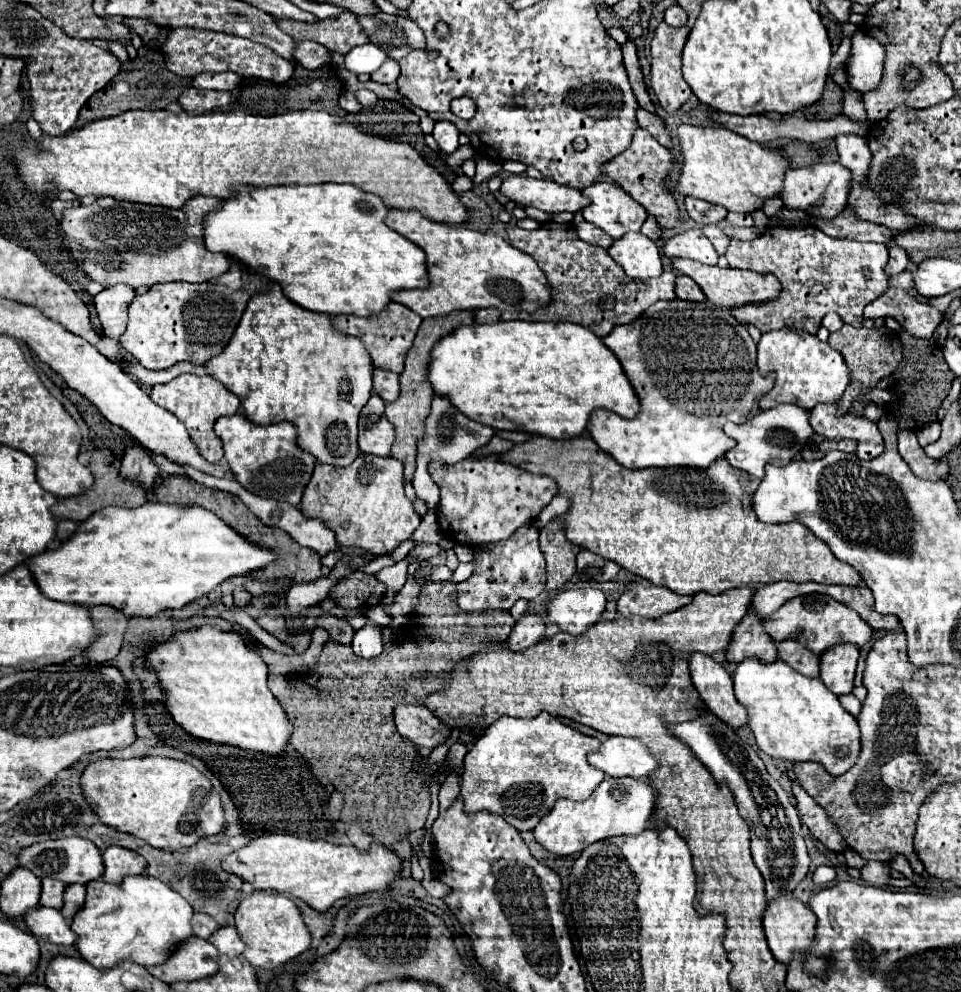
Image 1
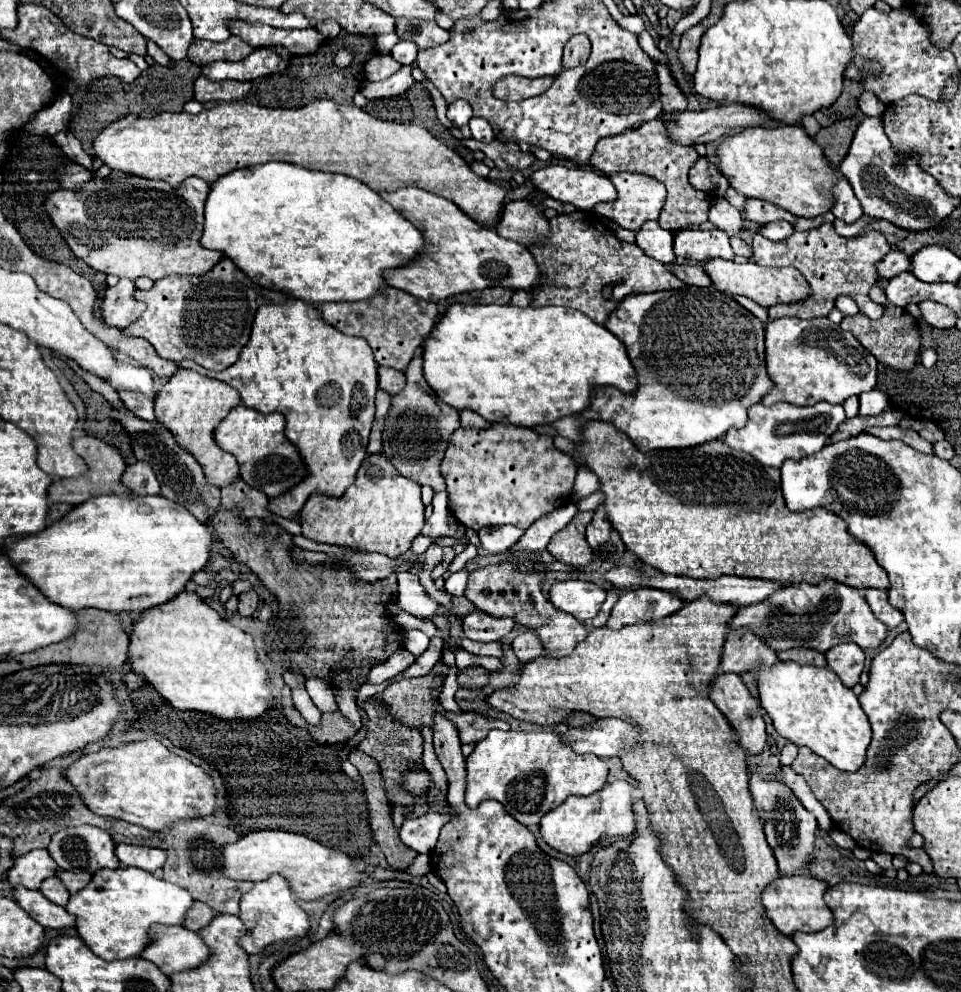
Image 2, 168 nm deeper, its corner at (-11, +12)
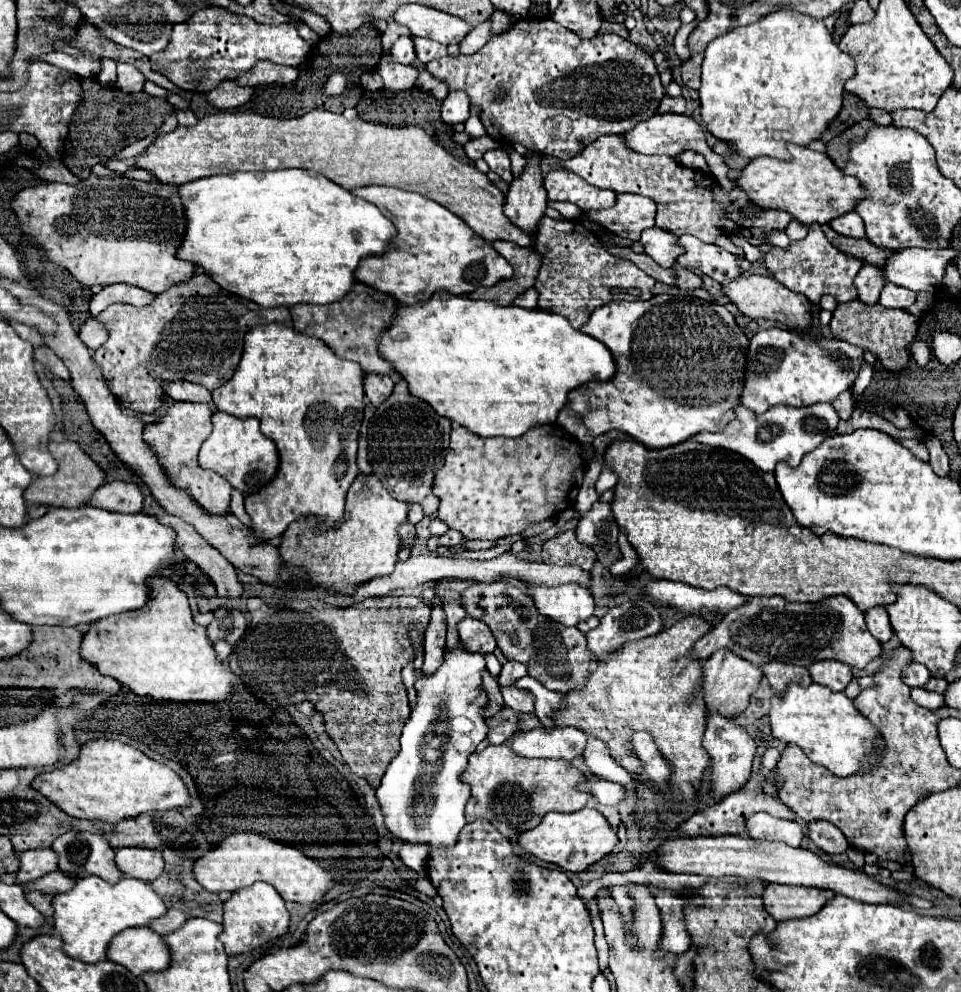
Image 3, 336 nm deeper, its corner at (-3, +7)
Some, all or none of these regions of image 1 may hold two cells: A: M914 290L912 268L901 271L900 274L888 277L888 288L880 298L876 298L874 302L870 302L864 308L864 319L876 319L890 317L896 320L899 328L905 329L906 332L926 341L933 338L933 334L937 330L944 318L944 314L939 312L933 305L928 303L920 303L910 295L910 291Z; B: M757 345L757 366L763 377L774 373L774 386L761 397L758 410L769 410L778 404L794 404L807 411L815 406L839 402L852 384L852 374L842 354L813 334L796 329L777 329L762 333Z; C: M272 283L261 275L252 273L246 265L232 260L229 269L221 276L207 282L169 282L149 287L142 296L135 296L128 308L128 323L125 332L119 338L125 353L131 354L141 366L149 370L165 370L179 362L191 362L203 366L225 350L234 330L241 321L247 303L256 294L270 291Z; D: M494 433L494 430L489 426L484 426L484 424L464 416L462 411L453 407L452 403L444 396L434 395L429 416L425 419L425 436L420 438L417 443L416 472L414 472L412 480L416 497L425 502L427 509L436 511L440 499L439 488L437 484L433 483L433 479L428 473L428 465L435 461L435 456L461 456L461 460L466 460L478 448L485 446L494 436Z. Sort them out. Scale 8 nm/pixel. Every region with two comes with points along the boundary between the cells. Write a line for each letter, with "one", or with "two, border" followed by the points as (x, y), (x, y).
A: one
B: one
C: one
D: one

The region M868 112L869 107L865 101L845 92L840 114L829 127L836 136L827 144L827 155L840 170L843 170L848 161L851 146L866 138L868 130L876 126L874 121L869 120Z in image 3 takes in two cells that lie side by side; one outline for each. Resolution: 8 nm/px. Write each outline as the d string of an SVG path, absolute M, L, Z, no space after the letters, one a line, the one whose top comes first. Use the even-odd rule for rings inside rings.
M845 92L844 102L840 114L836 116L836 120L829 127L834 135L842 134L844 130L853 127L856 122L860 122L868 118L869 107L860 97L849 92Z
M866 118L863 121L856 122L853 127L844 130L842 134L829 141L827 155L834 161L836 167L843 170L848 161L851 146L866 138L868 130L874 126L876 126L876 123Z

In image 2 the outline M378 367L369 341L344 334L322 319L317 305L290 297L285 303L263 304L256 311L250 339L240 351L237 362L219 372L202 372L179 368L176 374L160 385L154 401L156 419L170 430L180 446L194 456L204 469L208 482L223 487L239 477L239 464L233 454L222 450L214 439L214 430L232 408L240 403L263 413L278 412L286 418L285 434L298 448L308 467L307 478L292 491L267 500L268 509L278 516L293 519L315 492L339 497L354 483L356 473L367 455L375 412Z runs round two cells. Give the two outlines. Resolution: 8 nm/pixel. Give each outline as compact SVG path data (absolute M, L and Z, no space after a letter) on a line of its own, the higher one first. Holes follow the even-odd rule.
M290 297L285 303L263 304L256 311L250 339L240 351L237 362L219 372L202 375L231 383L240 393L241 404L263 413L278 412L286 418L285 434L298 448L308 467L307 478L292 491L267 500L268 509L278 516L293 519L315 492L339 497L354 483L356 473L367 455L375 412L378 367L369 341L344 334L322 319L317 305Z
M179 368L164 386L159 386L154 401L155 418L174 434L180 446L194 456L204 469L208 482L216 487L227 486L239 477L239 464L236 458L216 443L214 430L228 412L240 403L240 393L230 382L204 376L196 370L186 368Z

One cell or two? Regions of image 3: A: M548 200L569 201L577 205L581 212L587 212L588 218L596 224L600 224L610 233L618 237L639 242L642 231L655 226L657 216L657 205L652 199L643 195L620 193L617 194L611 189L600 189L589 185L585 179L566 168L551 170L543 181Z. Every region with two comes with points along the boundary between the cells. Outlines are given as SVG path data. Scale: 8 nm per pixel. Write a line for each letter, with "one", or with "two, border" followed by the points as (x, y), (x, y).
A: two, border (617, 194), (615, 202), (611, 206), (590, 209), (587, 212)

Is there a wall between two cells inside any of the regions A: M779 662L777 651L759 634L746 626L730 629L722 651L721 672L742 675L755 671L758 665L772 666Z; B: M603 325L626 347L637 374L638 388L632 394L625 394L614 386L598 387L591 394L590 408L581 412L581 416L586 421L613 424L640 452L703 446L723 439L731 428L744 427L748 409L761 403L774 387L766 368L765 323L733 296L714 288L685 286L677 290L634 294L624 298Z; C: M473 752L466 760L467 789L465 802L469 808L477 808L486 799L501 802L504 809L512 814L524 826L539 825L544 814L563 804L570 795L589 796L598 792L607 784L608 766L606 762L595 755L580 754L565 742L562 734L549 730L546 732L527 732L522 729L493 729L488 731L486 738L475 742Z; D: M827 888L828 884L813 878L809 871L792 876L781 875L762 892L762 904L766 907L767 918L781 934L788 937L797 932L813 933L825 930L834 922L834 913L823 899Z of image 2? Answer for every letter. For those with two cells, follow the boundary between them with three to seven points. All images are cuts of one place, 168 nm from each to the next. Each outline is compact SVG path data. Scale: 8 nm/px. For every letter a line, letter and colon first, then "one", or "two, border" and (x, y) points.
A: one
B: one
C: one
D: one

